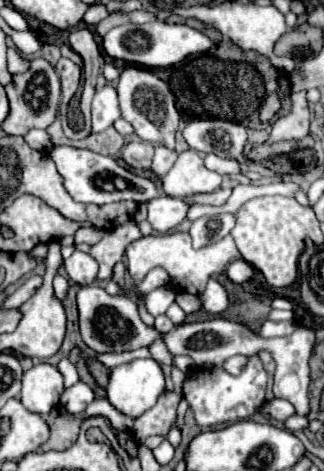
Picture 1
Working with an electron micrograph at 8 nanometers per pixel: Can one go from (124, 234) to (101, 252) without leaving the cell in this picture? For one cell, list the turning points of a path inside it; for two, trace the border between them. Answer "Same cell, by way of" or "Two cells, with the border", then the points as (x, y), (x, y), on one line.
Same cell, by way of (114, 247)

